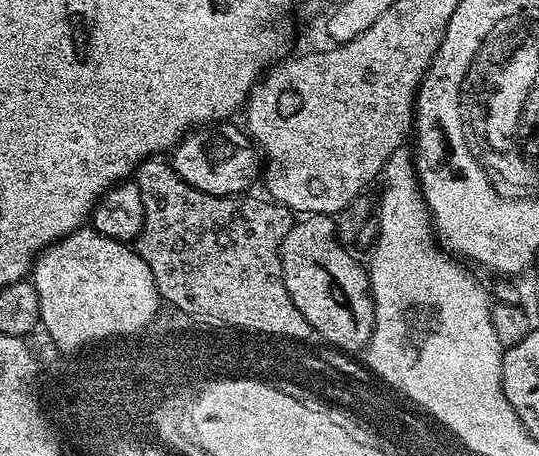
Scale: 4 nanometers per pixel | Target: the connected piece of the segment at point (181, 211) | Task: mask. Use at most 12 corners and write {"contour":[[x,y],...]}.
{"contour":[[151,158],[137,242],[162,292],[309,341],[282,277],[295,213]]}

